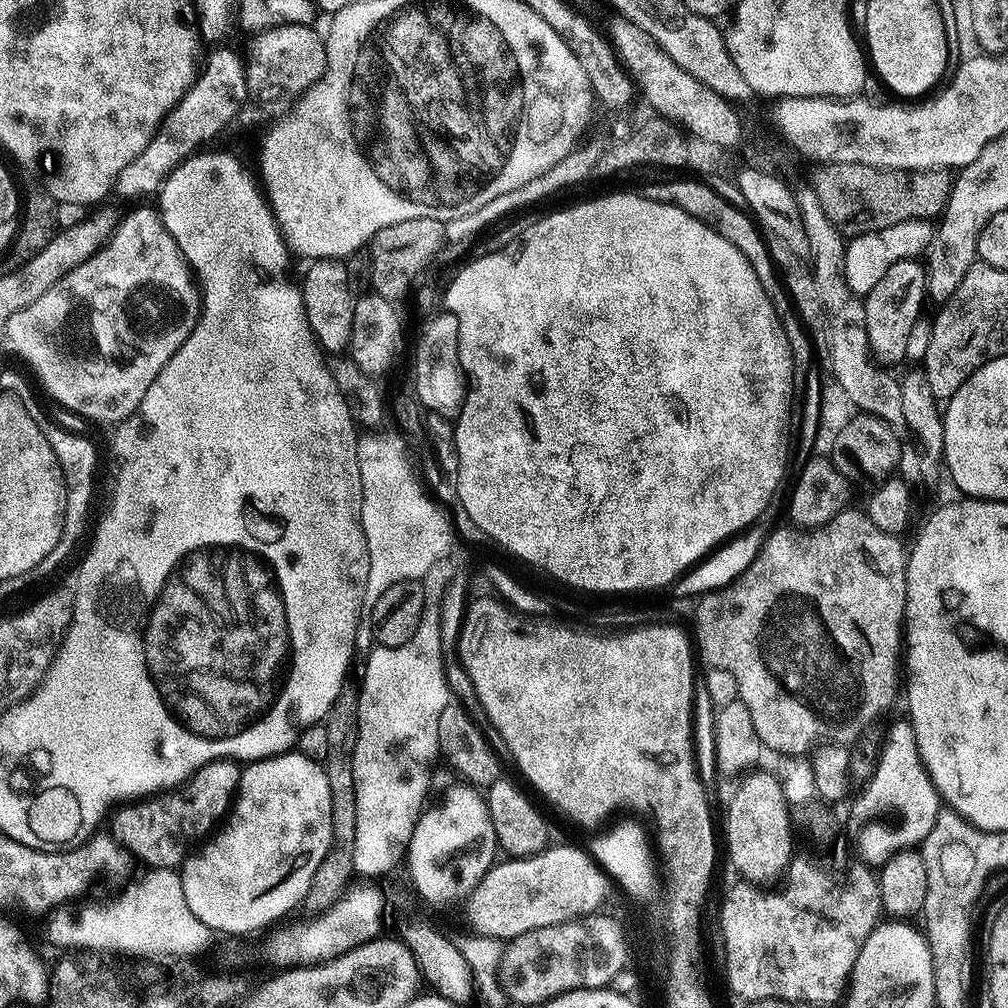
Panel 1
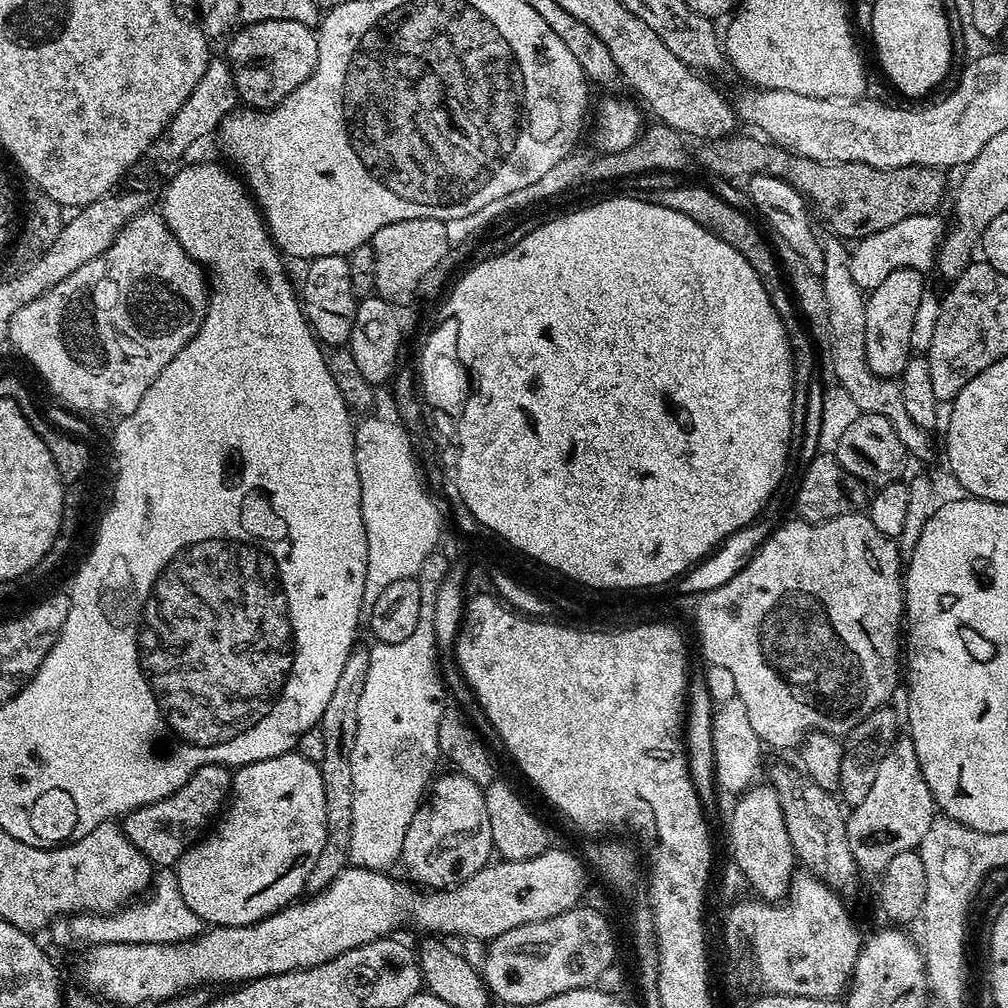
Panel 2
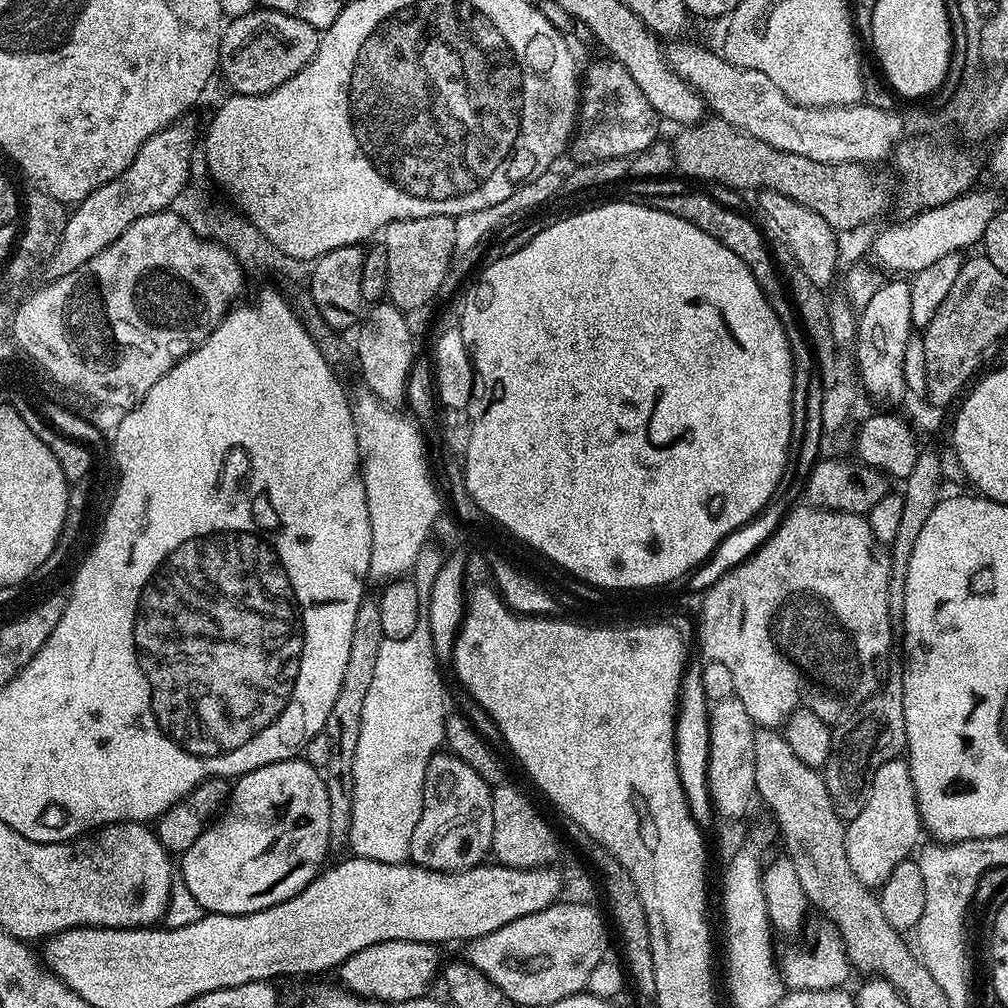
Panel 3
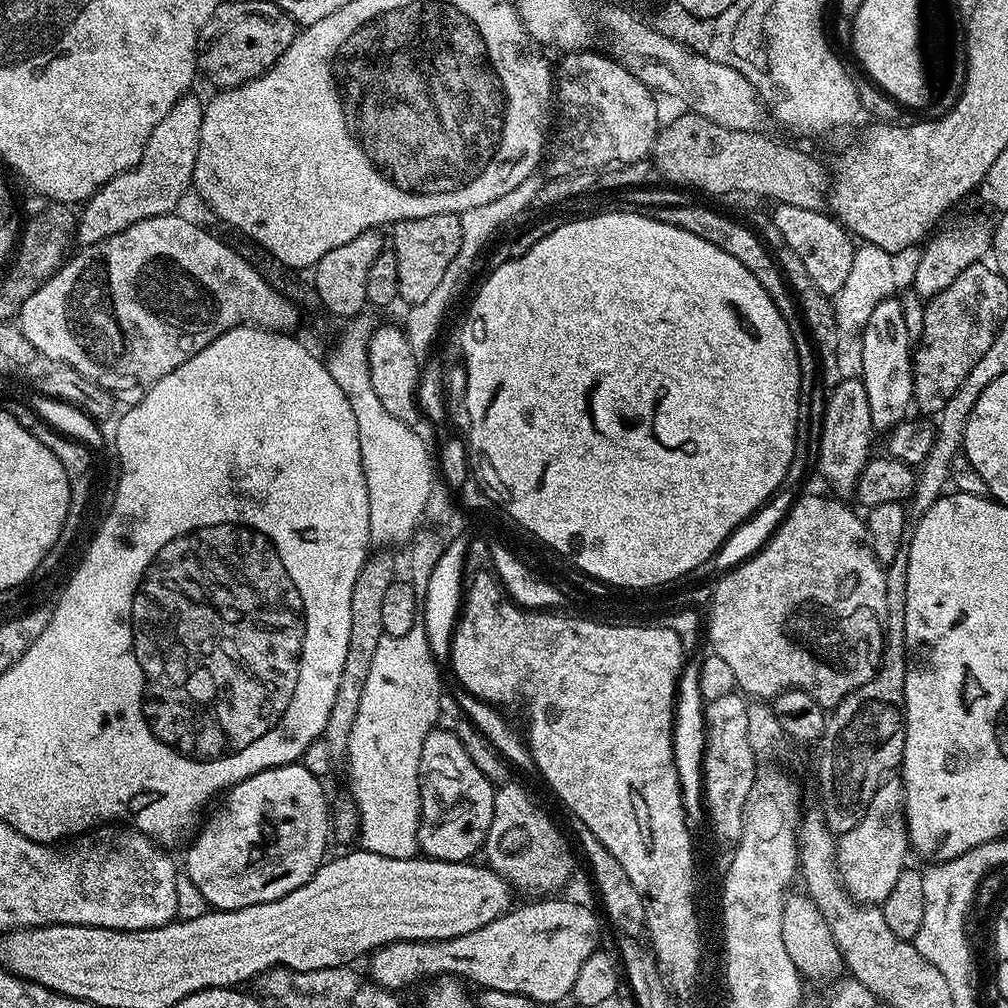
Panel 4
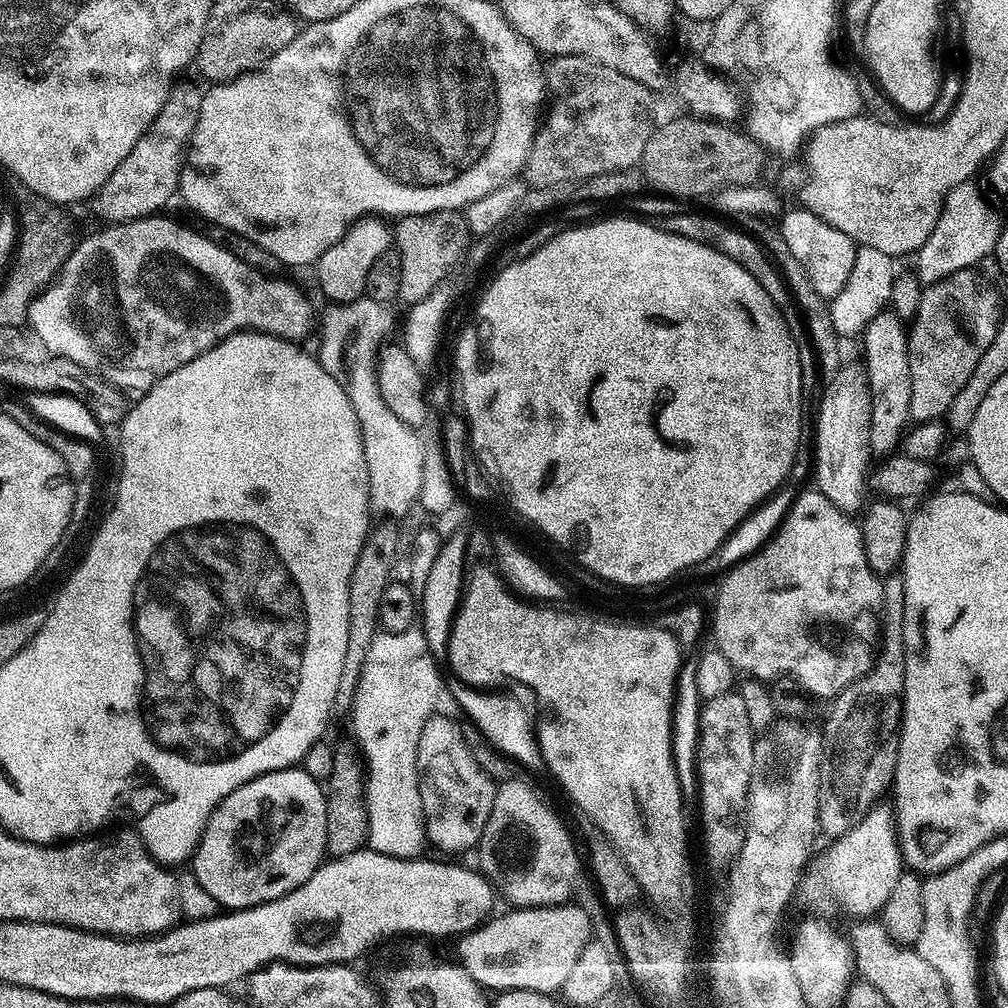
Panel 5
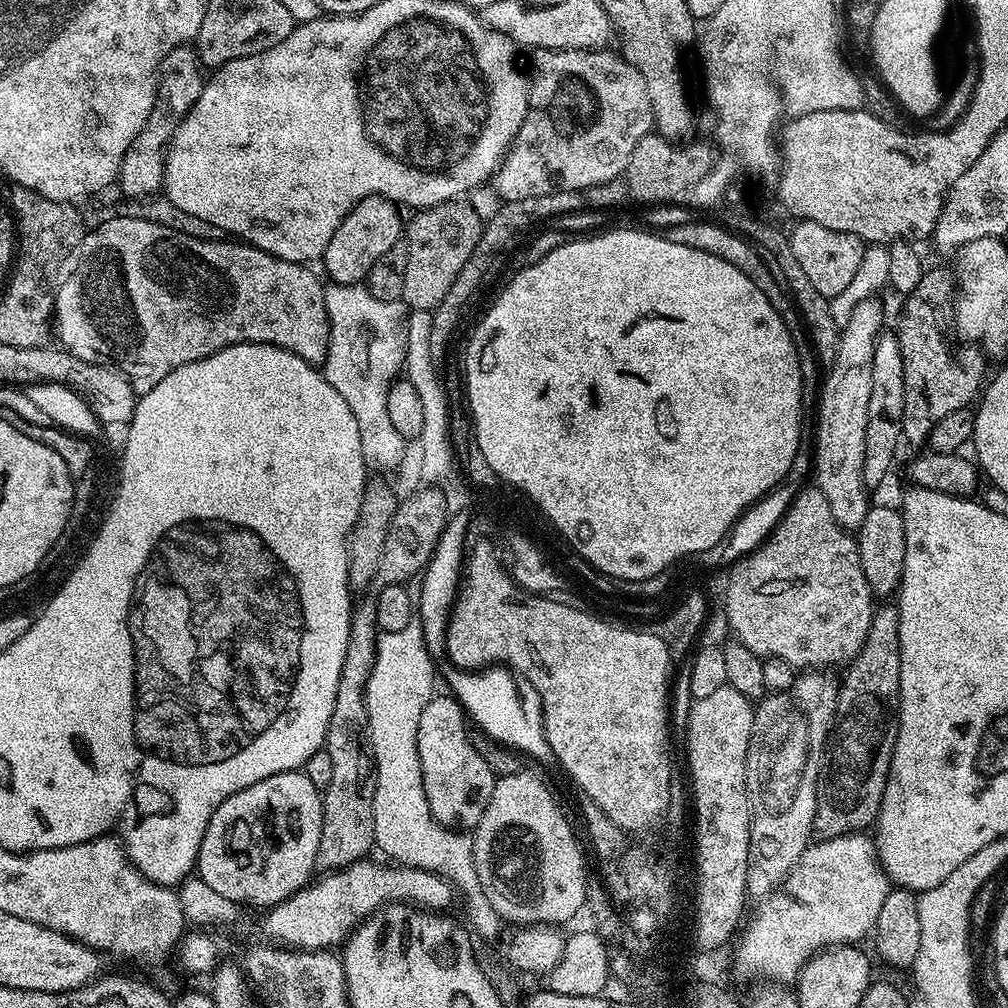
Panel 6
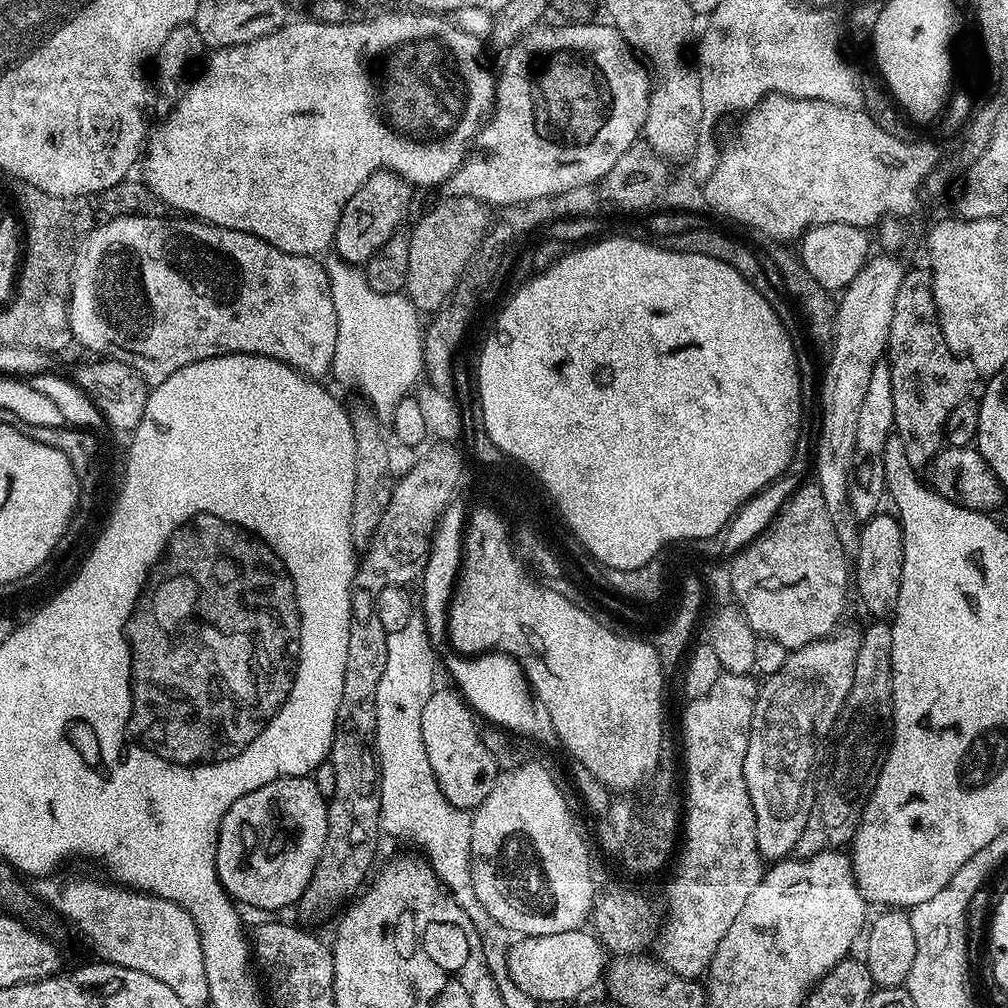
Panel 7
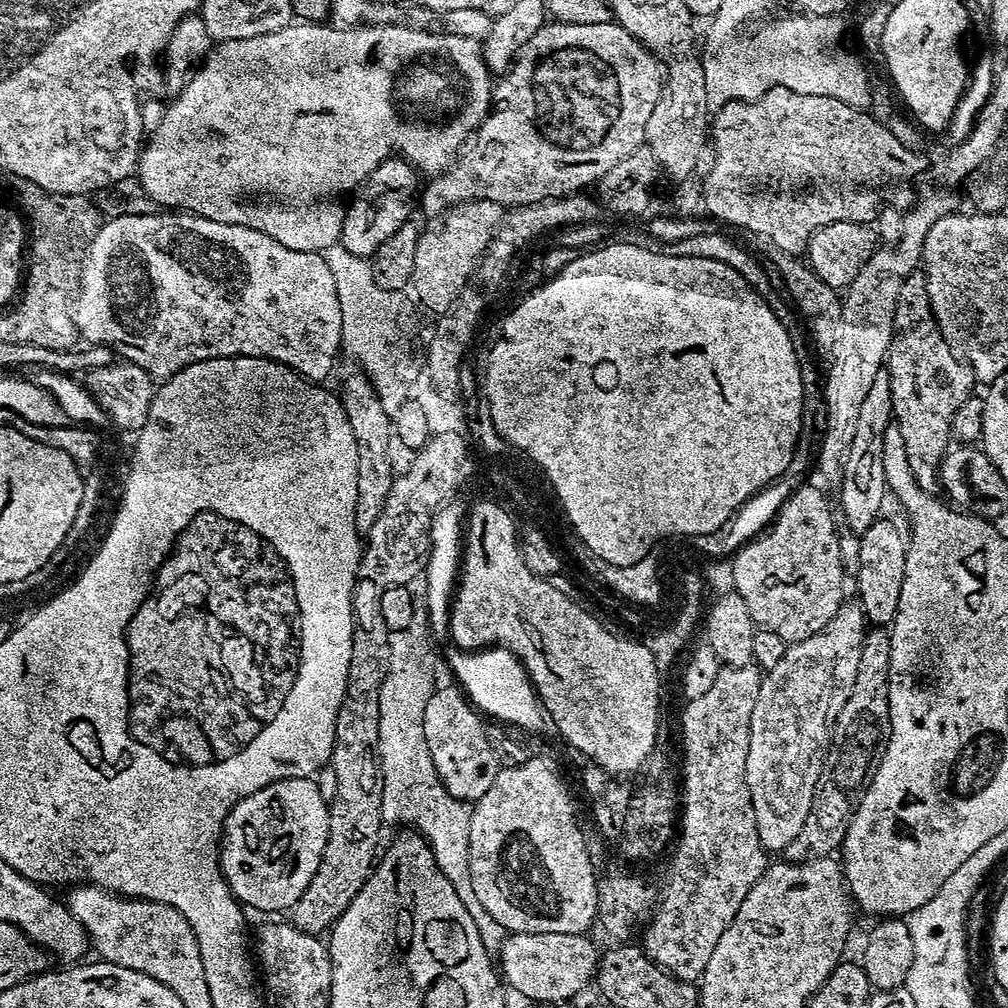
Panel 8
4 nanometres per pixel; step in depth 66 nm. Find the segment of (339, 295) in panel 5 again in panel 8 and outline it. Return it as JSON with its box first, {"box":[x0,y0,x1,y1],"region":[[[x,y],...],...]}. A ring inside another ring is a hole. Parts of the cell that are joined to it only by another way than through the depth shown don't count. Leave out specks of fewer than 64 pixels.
{"box":[338,158,418,257],"region":[[[389,158],[377,165],[347,201],[338,243],[346,246],[350,254],[371,257],[378,246],[398,230],[398,226],[409,223],[411,216],[408,215],[412,208],[414,212],[414,201],[418,196],[416,176],[417,171],[402,158]]]}

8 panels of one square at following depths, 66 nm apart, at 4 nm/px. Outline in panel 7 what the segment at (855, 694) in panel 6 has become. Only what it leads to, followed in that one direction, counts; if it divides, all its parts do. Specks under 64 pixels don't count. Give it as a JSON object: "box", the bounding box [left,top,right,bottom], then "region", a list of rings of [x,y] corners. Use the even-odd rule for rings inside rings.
{"box":[794,622,892,858],"region":[[[888,622],[872,623],[876,624],[860,632],[854,682],[834,725],[834,732],[840,736],[833,738],[832,757],[825,764],[823,761],[814,780],[816,797],[806,830],[802,830],[794,849],[800,858],[851,845],[892,742],[892,626]]]}

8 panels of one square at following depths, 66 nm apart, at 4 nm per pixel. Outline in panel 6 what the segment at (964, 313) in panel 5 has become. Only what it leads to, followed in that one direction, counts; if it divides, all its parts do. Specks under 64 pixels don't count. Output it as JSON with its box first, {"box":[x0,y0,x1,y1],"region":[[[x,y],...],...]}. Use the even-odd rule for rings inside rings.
{"box":[894,267,984,445],"region":[[[930,267],[923,273],[921,280],[914,290],[903,297],[904,309],[900,312],[900,325],[894,329],[898,346],[902,350],[902,386],[904,387],[904,434],[903,439],[912,444],[923,445],[927,441],[930,430],[946,414],[957,412],[960,408],[968,408],[977,399],[981,391],[984,376],[984,360],[981,349],[968,346],[964,352],[964,360],[959,360],[952,353],[952,344],[948,341],[950,336],[950,317],[952,315],[952,301],[954,299],[954,280],[940,268]]]}

